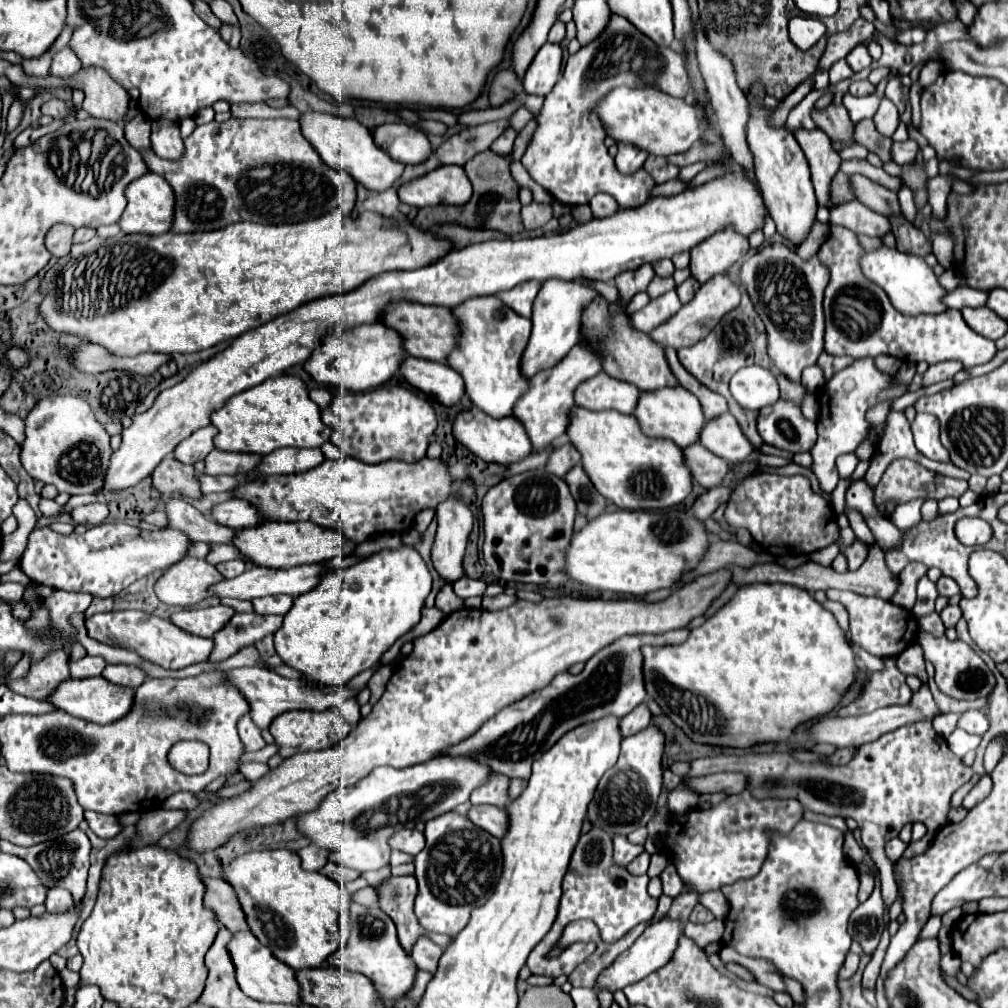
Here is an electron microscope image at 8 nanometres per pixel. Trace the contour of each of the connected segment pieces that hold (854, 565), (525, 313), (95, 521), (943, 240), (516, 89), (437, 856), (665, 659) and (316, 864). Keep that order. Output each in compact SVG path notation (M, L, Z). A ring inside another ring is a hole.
M858 543L858 545L850 545L848 549L846 549L846 557L848 557L848 567L854 571L854 569L858 569L862 563L864 563L866 559L866 551L868 551L868 547L864 545L864 543ZM858 547L864 547L864 549L858 549Z
M528 281L528 283L520 283L516 285L514 289L508 289L508 291L502 291L498 293L496 297L510 309L514 309L518 315L522 317L530 317L532 315L532 303L534 303L534 297L540 289L540 283L538 281Z
M96 501L96 503L82 505L82 507L72 509L72 519L74 519L74 523L86 525L86 527L100 525L106 517L108 517L108 505L106 505L104 501Z
M932 235L932 251L938 259L938 263L948 269L952 267L952 239L946 235Z
M508 69L508 71L496 71L492 83L490 83L490 91L488 91L488 97L490 97L490 105L492 107L498 107L502 103L506 103L512 95L520 93L522 91L522 85L518 81L518 77Z
M454 811L430 819L424 835L426 847L414 857L418 879L416 917L428 933L444 933L454 939L466 927L470 911L484 905L494 893L504 865L500 839Z
M752 583L752 585L738 587L734 597L716 615L708 617L700 627L692 629L684 643L678 643L678 645L644 645L642 655L644 655L642 673L644 673L646 693L654 701L658 701L658 705L664 709L664 713L680 729L684 729L684 733L692 741L710 743L710 745L722 745L722 747L750 747L750 745L756 745L756 743L782 741L782 739L790 737L796 725L806 723L808 719L824 717L826 713L830 713L838 705L838 701L844 695L844 691L854 681L854 673L856 673L854 651L852 651L848 639L844 637L842 629L838 627L834 615L830 611L826 611L816 599L812 599L808 595L808 591L804 591L800 587L788 587L788 585L782 585L782 583Z
M308 845L304 849L298 851L298 857L302 859L302 867L306 871L320 871L326 863L328 863L328 851L316 847L316 845Z

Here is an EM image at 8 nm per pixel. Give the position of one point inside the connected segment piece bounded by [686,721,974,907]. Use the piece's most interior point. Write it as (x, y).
(908, 775)

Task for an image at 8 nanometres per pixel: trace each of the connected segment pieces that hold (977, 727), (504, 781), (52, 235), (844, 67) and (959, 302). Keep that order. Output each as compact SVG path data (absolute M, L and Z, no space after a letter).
M966 709L960 713L960 719L956 723L958 729L964 729L968 733L976 733L976 735L982 735L986 729L988 729L988 719L982 711L978 709Z
M492 771L486 779L484 785L480 785L476 791L472 791L472 805L480 805L480 803L490 803L496 807L506 807L508 805L508 783L510 779L506 775L500 775L496 771Z
M56 223L52 229L48 229L48 235L44 239L44 245L48 247L48 251L54 257L64 257L70 253L72 247L72 225L64 225L64 223Z
M846 59L836 61L836 63L830 67L828 73L830 73L830 85L836 85L838 81L842 81L842 79L850 79L850 77L854 75L854 71L848 67Z
M962 285L944 295L944 305L948 309L962 309L964 305L966 307L982 307L986 303L986 299L988 299L986 291L978 291L978 289Z

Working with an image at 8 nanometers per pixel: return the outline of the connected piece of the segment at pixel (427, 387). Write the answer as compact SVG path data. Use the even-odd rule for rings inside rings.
M406 357L402 363L402 375L412 387L436 397L446 407L460 403L464 397L464 379L448 363Z

